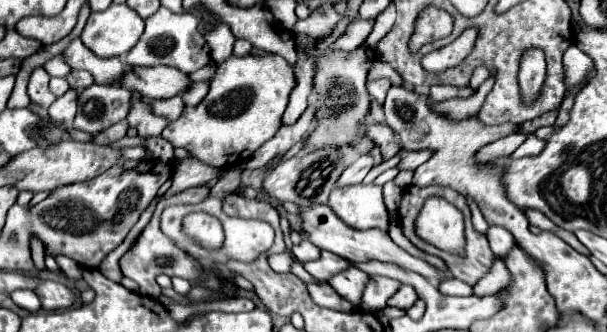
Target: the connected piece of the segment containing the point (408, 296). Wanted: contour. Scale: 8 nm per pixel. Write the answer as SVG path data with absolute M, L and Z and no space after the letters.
M404 284L404 286L400 286L400 290L388 300L388 306L398 306L398 308L402 308L402 310L408 310L416 300L418 300L416 290L414 290L412 286Z

